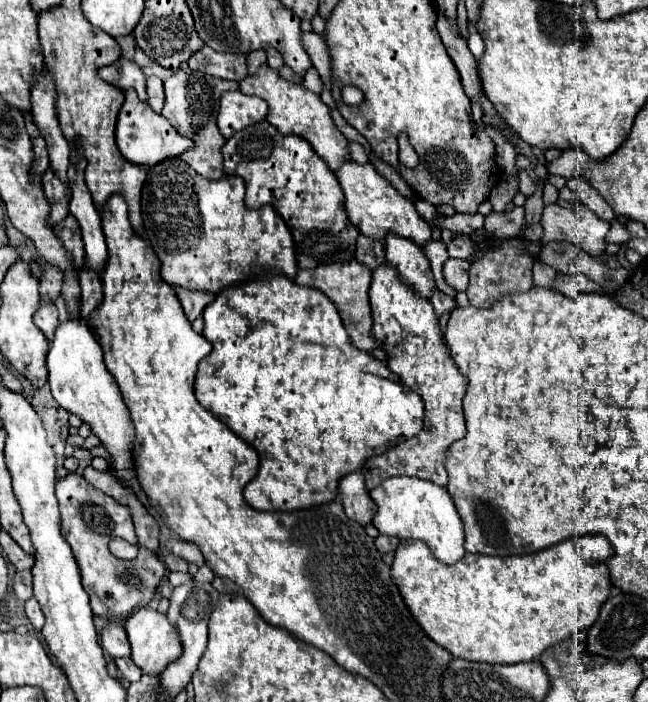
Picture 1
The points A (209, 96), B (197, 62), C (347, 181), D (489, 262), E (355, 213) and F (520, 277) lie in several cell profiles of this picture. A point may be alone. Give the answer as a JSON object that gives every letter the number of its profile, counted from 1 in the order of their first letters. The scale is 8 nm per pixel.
{"A":1,"B":2,"C":3,"D":4,"E":3,"F":4}

